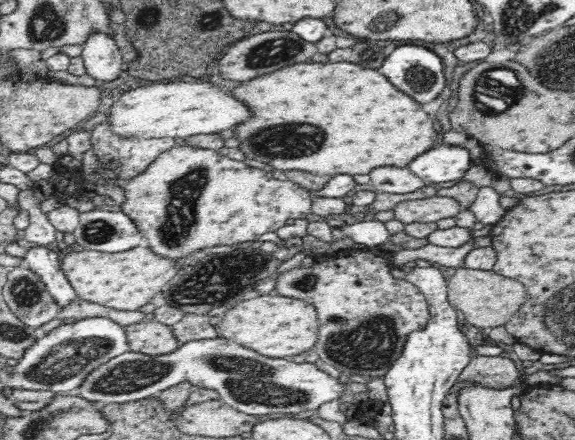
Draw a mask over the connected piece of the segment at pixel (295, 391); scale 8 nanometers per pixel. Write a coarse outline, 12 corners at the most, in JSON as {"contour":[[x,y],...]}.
{"contour":[[233,339],[132,351],[68,394],[124,403],[189,383],[263,418],[336,401],[337,374]]}

